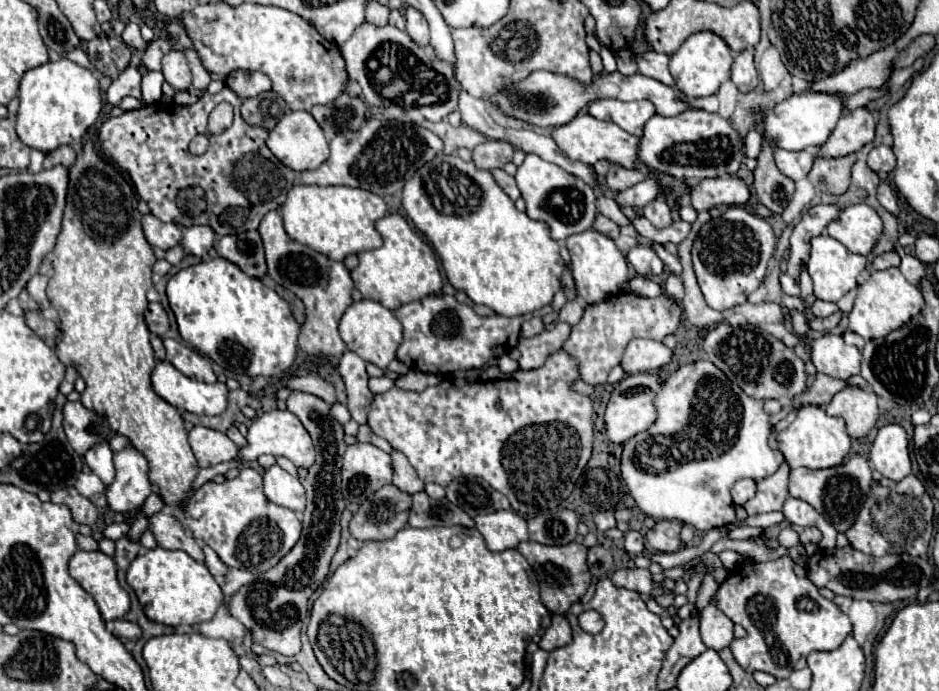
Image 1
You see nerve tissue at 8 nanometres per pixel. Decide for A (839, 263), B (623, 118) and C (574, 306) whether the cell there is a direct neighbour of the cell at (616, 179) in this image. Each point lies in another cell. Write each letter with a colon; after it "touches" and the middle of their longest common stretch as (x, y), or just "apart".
A: apart
B: apart
C: apart

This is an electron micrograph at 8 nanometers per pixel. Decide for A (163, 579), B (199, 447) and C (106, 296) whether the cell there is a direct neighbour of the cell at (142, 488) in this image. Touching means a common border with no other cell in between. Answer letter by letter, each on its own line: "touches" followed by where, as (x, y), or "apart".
A: apart
B: apart
C: touches (147, 464)

